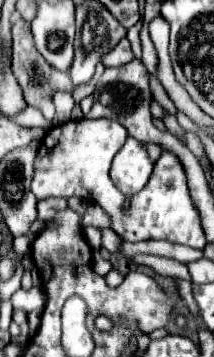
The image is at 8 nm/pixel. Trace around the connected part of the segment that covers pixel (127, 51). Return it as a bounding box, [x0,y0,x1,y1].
[103,38,133,66]

